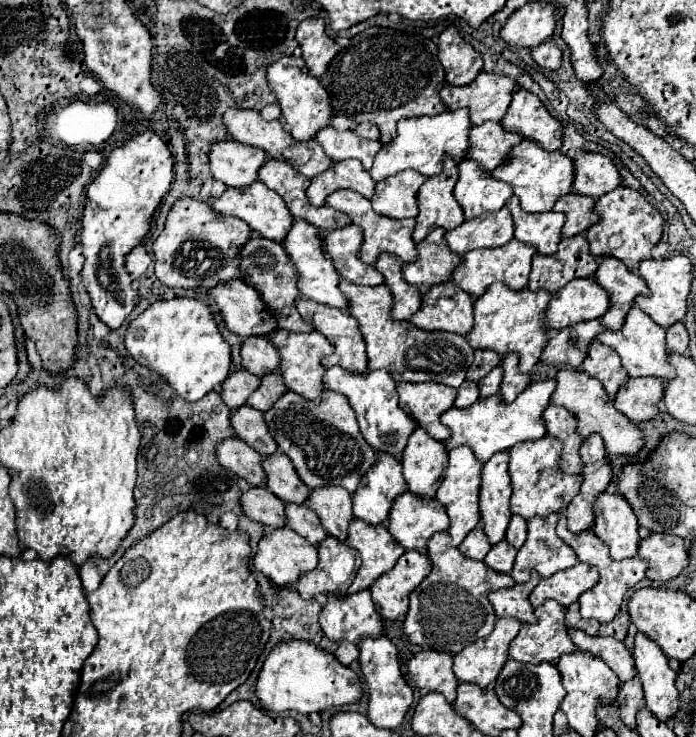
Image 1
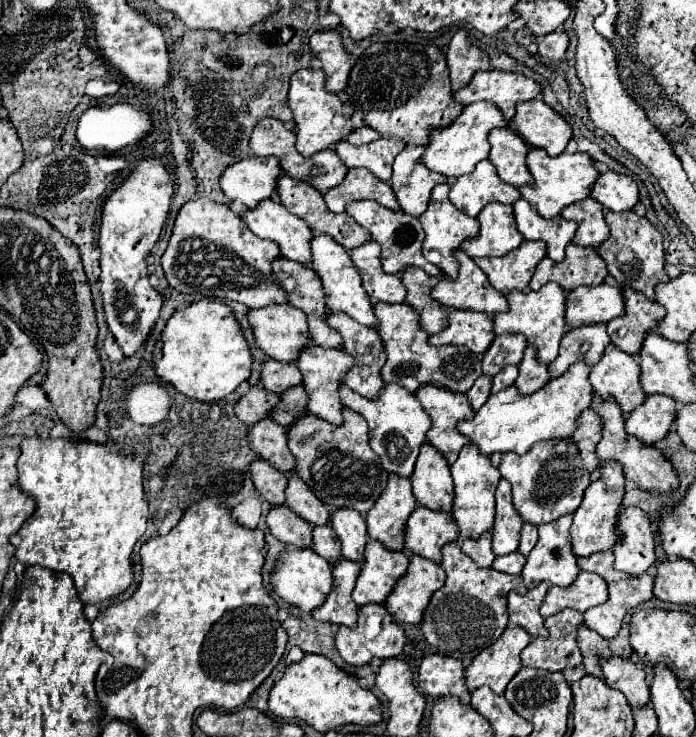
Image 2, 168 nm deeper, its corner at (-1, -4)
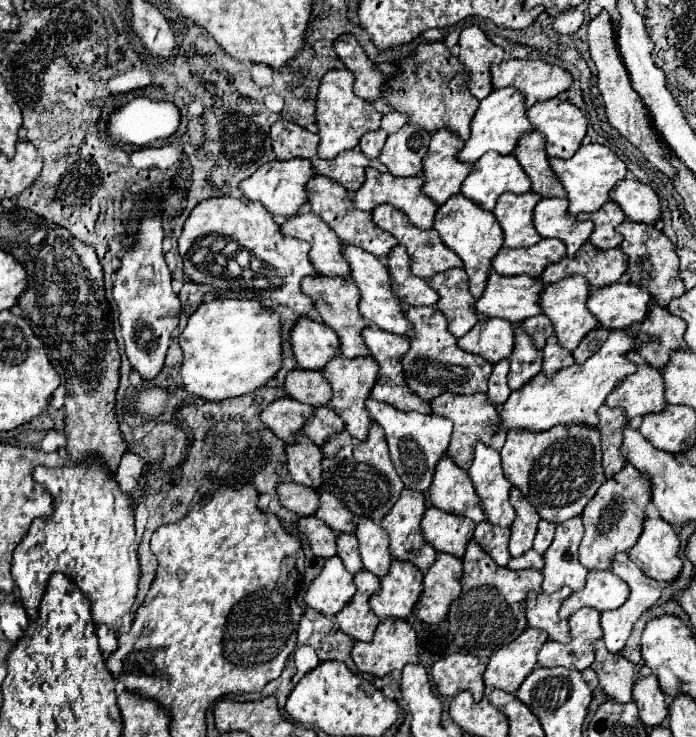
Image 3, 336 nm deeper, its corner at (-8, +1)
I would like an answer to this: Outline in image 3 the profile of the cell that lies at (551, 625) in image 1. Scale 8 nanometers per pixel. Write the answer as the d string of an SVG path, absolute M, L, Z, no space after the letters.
M581 608L569 618L571 642L557 644L549 640L539 652L539 666L553 668L563 666L571 670L585 670L595 660L595 642L603 636L599 624L601 612L593 608Z

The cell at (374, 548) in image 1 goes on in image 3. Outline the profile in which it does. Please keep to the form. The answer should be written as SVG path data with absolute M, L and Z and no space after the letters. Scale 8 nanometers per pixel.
M393 560L389 574L381 580L381 592L371 598L371 610L379 618L409 620L423 592L423 574L409 562Z

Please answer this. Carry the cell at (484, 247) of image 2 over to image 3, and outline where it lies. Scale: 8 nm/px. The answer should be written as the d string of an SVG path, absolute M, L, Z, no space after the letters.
M531 190L525 194L509 192L497 200L493 214L503 228L507 248L533 246L541 240L539 232L533 226L533 208L537 206L539 200L541 200L541 194Z

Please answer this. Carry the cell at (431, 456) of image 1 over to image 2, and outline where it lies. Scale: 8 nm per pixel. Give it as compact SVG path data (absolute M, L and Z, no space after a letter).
M424 443L410 477L412 491L418 505L434 511L450 511L454 499L454 485L450 469L442 453L430 443Z

